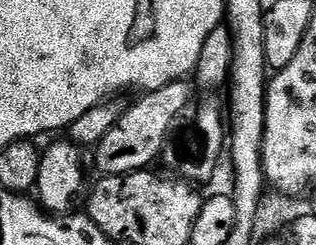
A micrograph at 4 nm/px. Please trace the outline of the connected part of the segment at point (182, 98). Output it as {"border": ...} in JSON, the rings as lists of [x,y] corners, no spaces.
{"border":[[[185,79],[174,80],[163,88],[147,91],[138,101],[131,103],[125,114],[96,145],[92,160],[102,176],[123,176],[129,172],[149,169],[153,160],[162,154],[162,147],[174,129],[176,118],[191,107],[190,88]]]}

